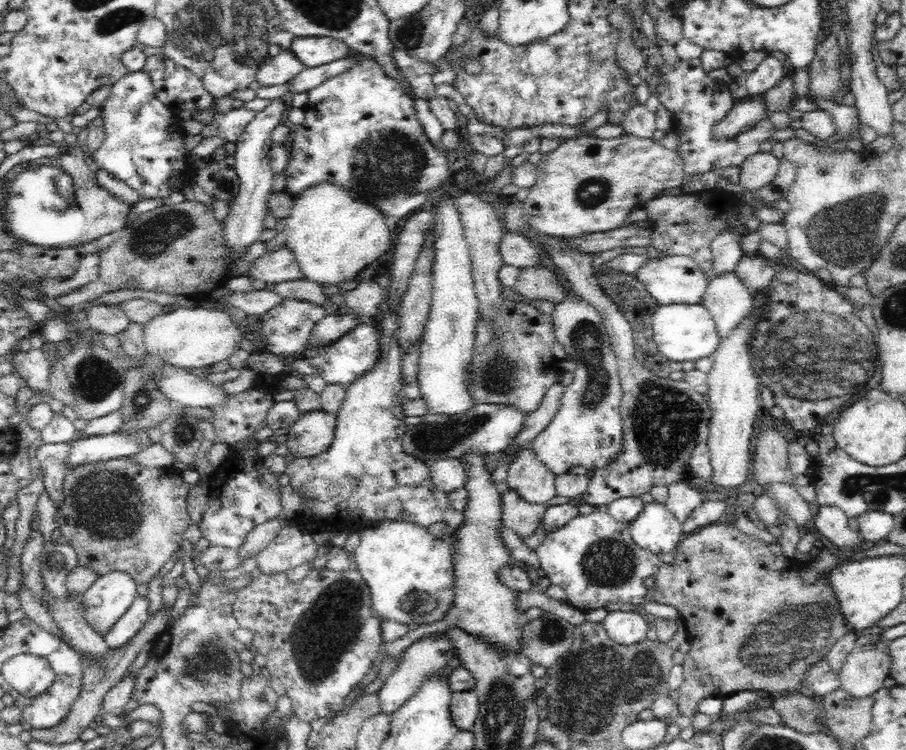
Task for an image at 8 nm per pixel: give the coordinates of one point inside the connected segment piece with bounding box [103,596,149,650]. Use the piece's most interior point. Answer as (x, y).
(127, 627)

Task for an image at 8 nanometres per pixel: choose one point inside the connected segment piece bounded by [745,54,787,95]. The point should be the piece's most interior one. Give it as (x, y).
(769, 72)

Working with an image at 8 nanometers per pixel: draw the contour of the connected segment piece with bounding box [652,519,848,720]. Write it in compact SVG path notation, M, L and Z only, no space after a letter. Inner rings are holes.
M724 519L716 523L710 523L692 532L692 534L688 534L688 536L683 536L674 551L675 559L673 563L663 563L660 570L658 570L655 576L656 581L652 588L654 600L660 604L670 604L670 606L677 608L680 618L684 622L687 640L690 645L690 652L685 655L683 662L684 683L678 690L679 698L676 704L679 707L680 716L688 717L688 719L692 720L693 716L698 714L698 703L705 697L722 698L729 693L742 690L764 690L778 694L796 692L800 688L803 689L804 674L808 670L808 667L820 662L820 660L824 660L832 646L846 634L848 622L843 617L839 602L827 581L828 572L822 572L819 578L811 584L802 583L801 572L805 567L809 567L808 563L814 559L815 554L806 560L789 560L783 554L772 555L767 548L767 544L768 542L742 532L734 523L730 523Z

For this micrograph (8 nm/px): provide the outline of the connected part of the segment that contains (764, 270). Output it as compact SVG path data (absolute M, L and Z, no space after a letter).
M744 256L735 269L738 277L748 289L748 292L756 298L765 292L769 285L776 279L776 266L784 264L786 267L802 270L802 268L790 258L784 257L782 260L768 260L764 256L748 257Z

